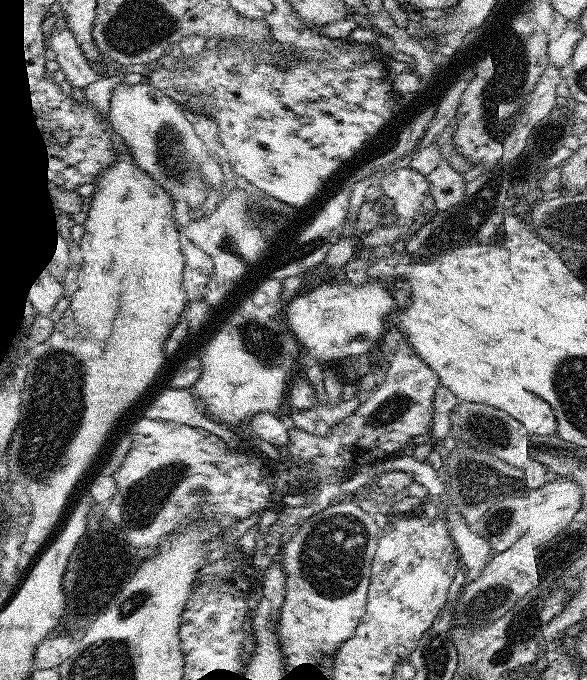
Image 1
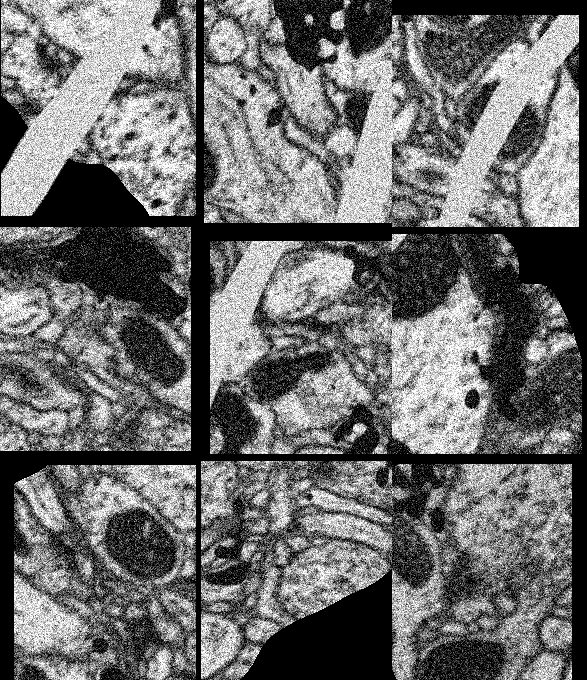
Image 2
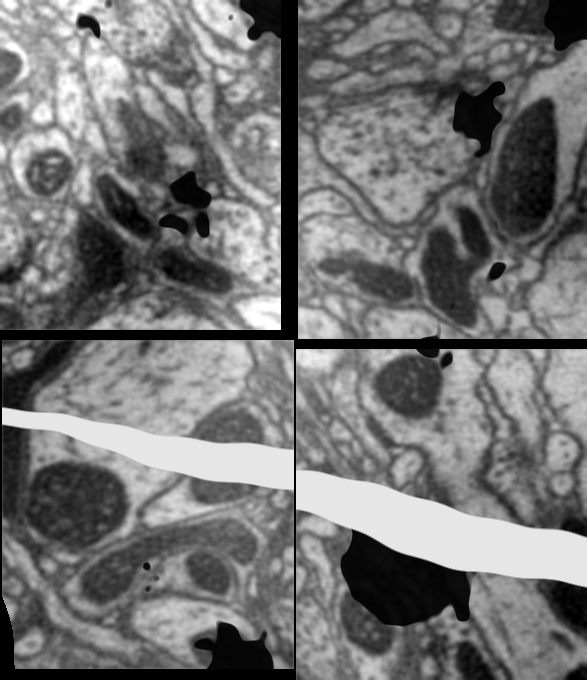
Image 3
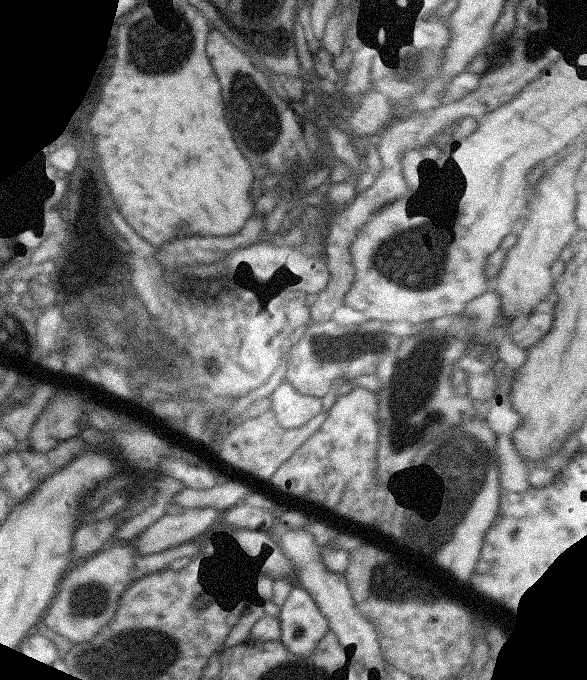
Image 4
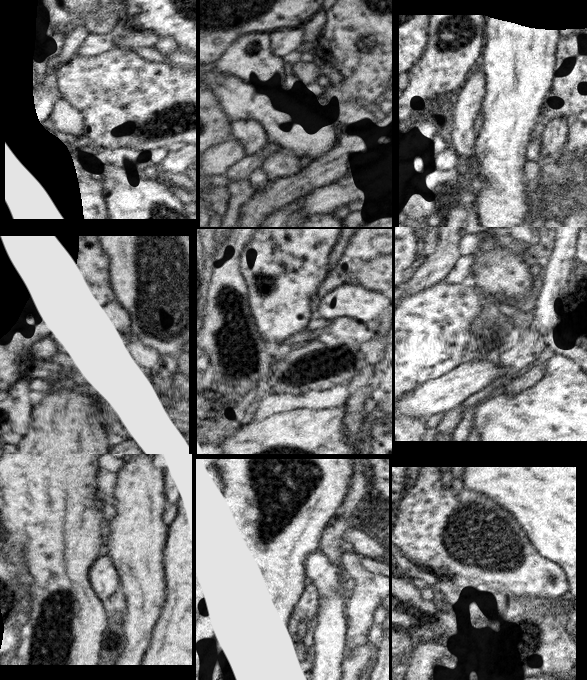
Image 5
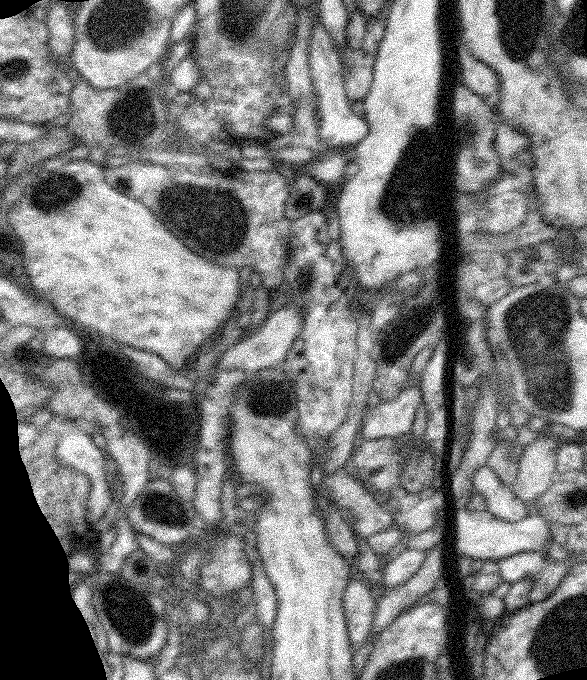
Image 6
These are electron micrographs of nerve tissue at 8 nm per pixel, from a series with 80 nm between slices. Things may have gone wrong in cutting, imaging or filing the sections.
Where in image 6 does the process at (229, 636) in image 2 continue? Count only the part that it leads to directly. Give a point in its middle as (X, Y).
(543, 573)

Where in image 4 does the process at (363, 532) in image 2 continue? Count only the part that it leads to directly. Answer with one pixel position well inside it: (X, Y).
(192, 523)

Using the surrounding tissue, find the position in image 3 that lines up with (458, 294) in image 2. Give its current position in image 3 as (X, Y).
(50, 451)

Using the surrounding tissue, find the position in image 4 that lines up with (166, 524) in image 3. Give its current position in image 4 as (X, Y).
(224, 40)

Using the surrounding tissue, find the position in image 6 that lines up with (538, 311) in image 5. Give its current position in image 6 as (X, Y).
(224, 420)

